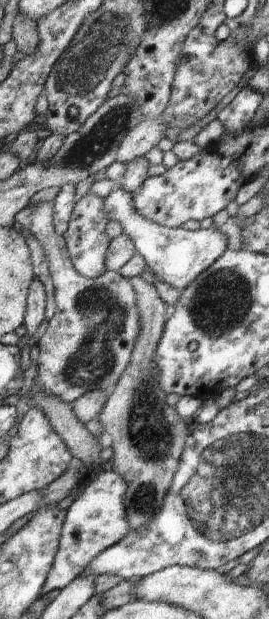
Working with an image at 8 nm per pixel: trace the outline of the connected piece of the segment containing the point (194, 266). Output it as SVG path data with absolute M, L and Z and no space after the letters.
M114 189L105 198L105 206L110 221L120 222L126 236L134 240L137 253L156 274L156 280L169 284L178 291L184 290L184 287L188 286L200 272L208 268L227 250L227 237L216 227L188 231L180 227L170 229L160 226L142 216L134 206L133 194L122 189Z

